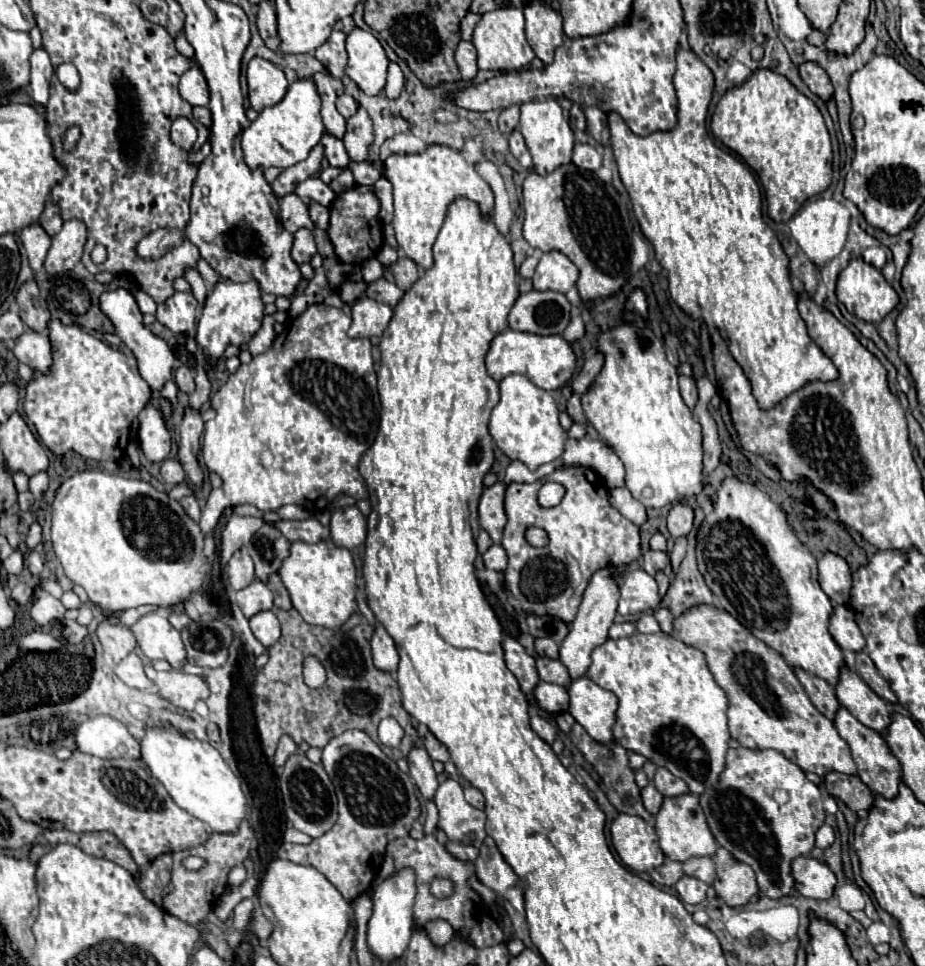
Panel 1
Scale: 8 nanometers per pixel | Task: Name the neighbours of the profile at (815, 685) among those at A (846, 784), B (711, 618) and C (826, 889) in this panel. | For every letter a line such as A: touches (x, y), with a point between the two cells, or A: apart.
A: apart
B: touches (809, 697)
C: apart

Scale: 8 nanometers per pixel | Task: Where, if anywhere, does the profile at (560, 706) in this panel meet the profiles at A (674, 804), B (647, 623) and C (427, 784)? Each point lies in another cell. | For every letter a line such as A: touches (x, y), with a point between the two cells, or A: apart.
A: apart
B: apart
C: apart

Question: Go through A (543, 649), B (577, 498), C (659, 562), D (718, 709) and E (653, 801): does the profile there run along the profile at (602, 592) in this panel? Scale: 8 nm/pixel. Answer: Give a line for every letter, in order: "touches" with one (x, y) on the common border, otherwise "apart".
A: touches (558, 652)
B: touches (588, 584)
C: apart
D: touches (591, 653)
E: apart

